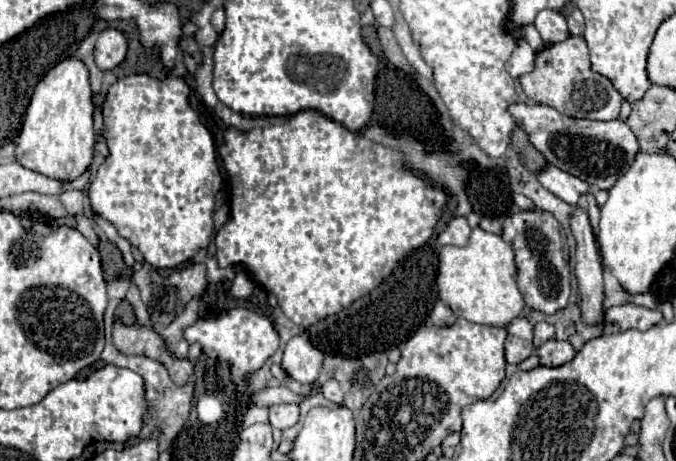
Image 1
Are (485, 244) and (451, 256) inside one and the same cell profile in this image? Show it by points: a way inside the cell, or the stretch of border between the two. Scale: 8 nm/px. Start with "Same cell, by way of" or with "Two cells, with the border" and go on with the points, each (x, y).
Same cell, by way of (470, 254)

